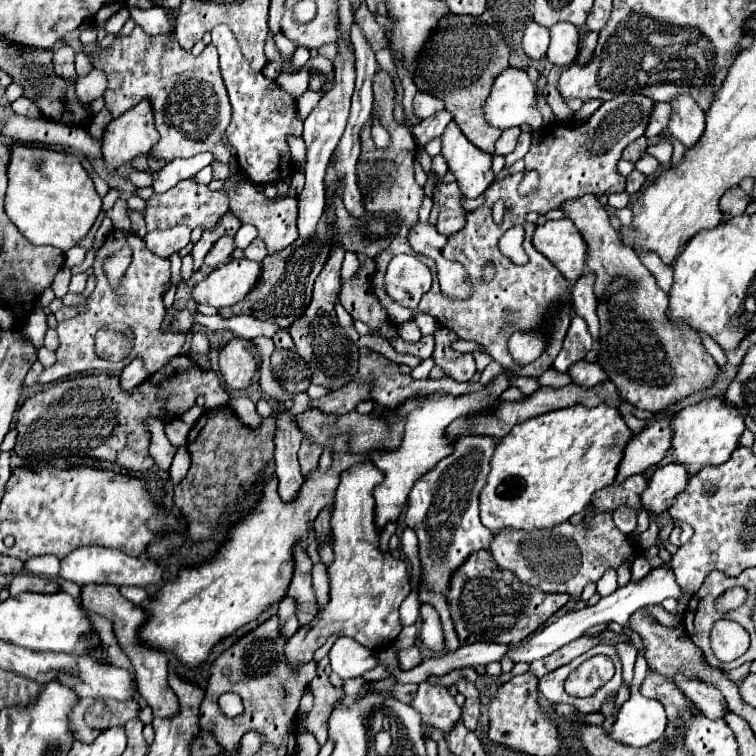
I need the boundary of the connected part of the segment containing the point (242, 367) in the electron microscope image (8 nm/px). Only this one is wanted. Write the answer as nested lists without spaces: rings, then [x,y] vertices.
[[[233,338],[219,352],[219,370],[231,390],[249,388],[259,379],[259,358],[253,344],[243,338]]]

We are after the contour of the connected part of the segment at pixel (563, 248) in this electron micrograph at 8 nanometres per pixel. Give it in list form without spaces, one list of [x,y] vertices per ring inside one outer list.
[[[567,218],[549,220],[543,226],[537,226],[533,234],[533,246],[553,262],[553,266],[569,280],[575,282],[585,268],[585,242]]]

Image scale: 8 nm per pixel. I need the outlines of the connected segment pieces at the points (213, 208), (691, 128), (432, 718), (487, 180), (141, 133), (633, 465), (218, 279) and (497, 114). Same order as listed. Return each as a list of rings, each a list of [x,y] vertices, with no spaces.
[[[187,178],[177,182],[175,188],[163,192],[163,194],[153,194],[145,202],[145,222],[147,222],[147,232],[157,229],[167,229],[175,226],[187,226],[187,228],[203,228],[203,230],[213,230],[221,216],[229,210],[229,200],[227,194],[221,190],[211,190],[205,184],[195,182],[195,178]]]
[[[679,94],[669,104],[671,120],[667,124],[667,130],[687,148],[691,148],[691,144],[695,144],[705,130],[705,112],[695,104],[689,94]]]
[[[421,682],[417,696],[411,706],[421,714],[421,732],[423,738],[431,738],[429,728],[439,728],[447,734],[461,716],[461,708],[455,704],[455,698],[441,686],[429,686],[429,682]]]
[[[451,122],[441,136],[443,140],[443,158],[449,164],[449,170],[455,174],[455,180],[465,198],[481,196],[495,180],[491,170],[491,156],[477,146],[471,146],[461,134],[459,126]]]
[[[141,102],[141,106],[135,106],[121,118],[111,120],[101,138],[107,172],[117,172],[121,164],[131,162],[141,152],[149,152],[157,140],[159,132],[155,130],[149,102]]]
[[[657,414],[657,420],[651,422],[639,436],[635,436],[627,444],[613,484],[621,484],[629,476],[643,474],[647,468],[657,466],[665,458],[669,446],[671,446],[671,418]]]
[[[247,258],[229,260],[227,264],[213,270],[201,282],[195,284],[191,296],[197,304],[207,304],[213,308],[233,306],[249,294],[259,276],[259,264]]]
[[[507,68],[507,70],[503,70],[495,78],[493,90],[487,96],[487,100],[485,100],[483,112],[485,112],[487,124],[491,124],[491,126],[495,126],[499,130],[507,130],[507,128],[521,126],[521,124],[529,124],[531,130],[539,130],[543,126],[543,118],[541,118],[541,114],[537,110],[533,82],[529,80],[527,72],[525,70],[519,70],[519,68]]]

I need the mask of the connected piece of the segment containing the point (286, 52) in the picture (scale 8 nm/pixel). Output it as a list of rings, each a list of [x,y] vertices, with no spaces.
[[[281,32],[275,34],[275,46],[277,46],[279,54],[283,54],[283,56],[293,56],[293,52],[297,50],[297,44],[291,42],[289,38],[285,38]]]

